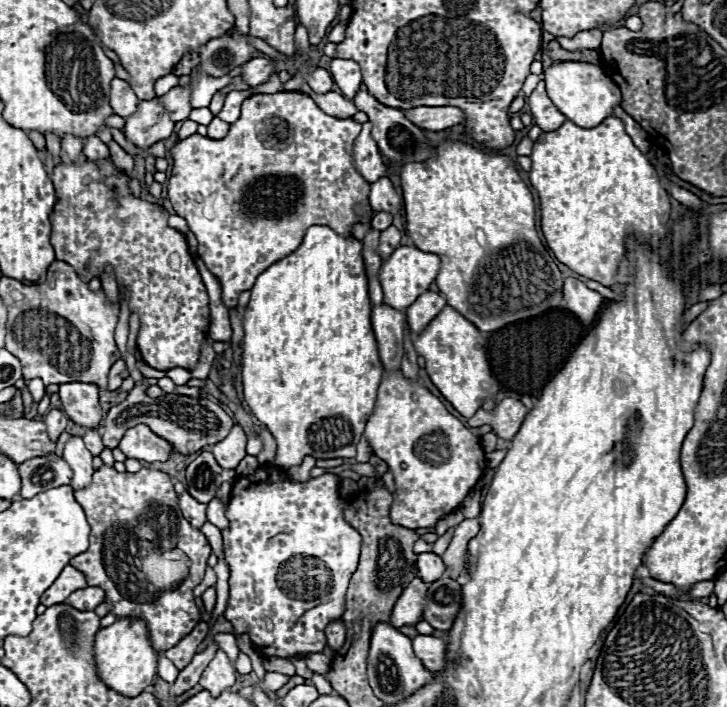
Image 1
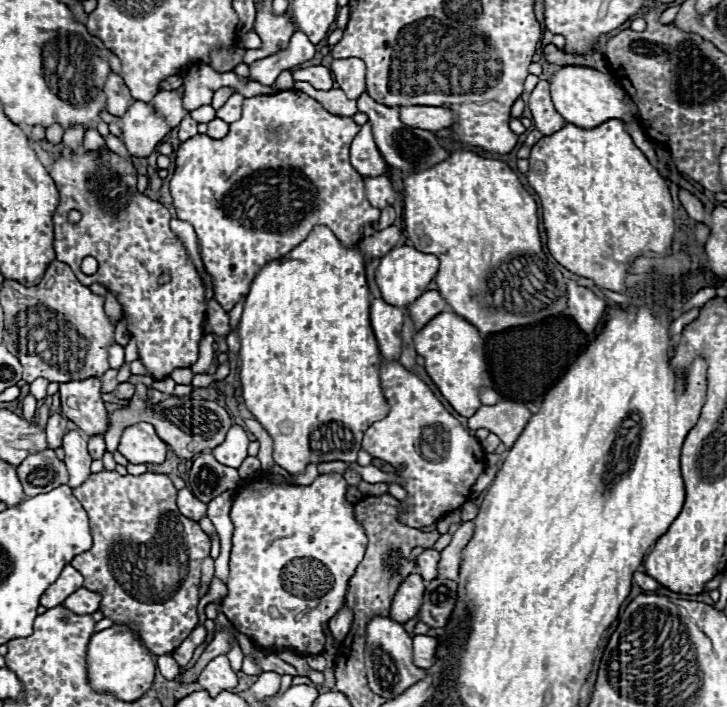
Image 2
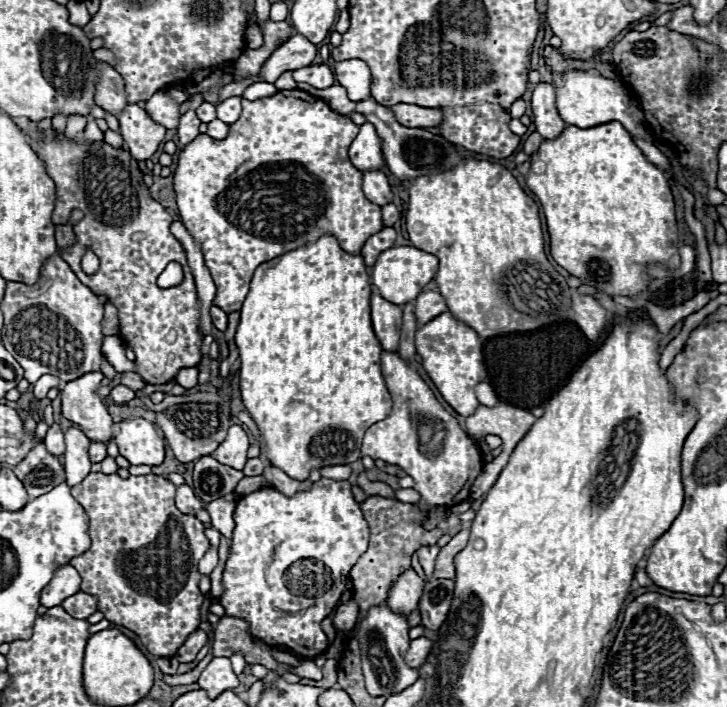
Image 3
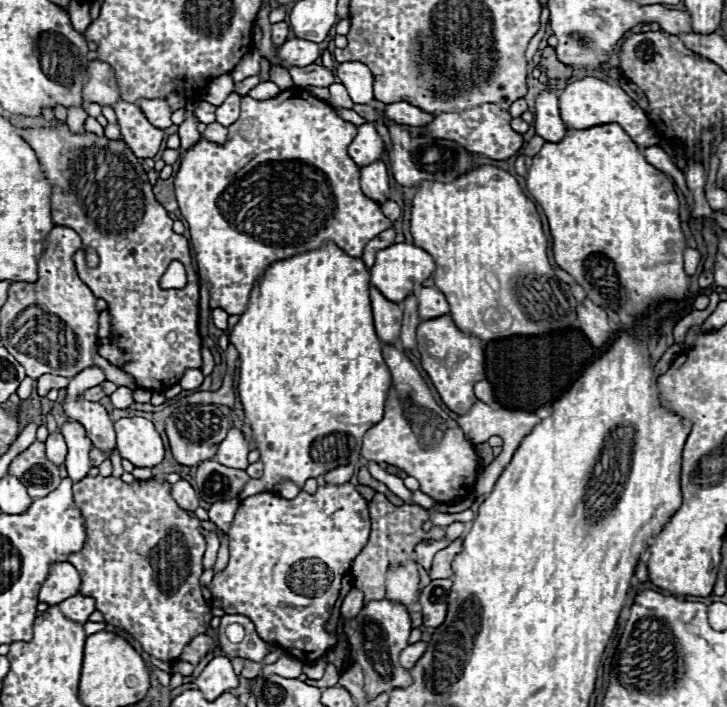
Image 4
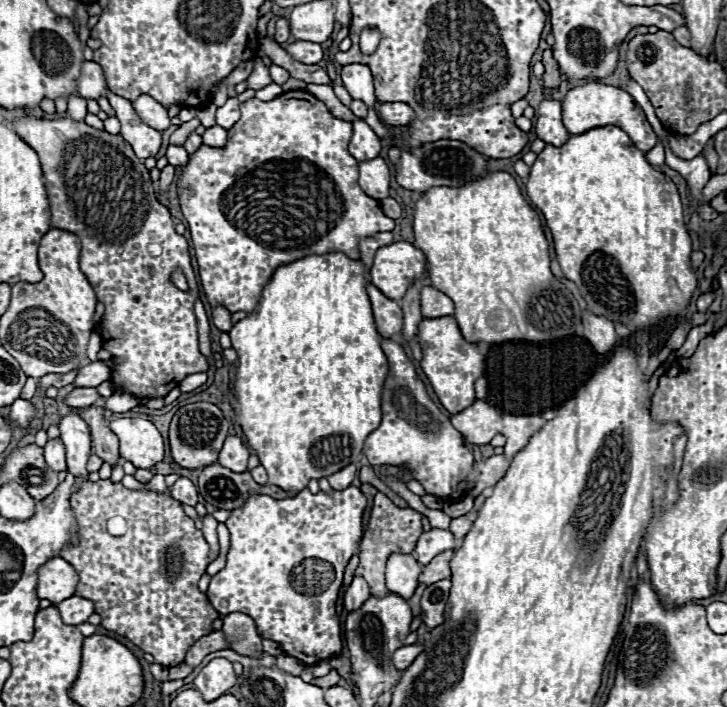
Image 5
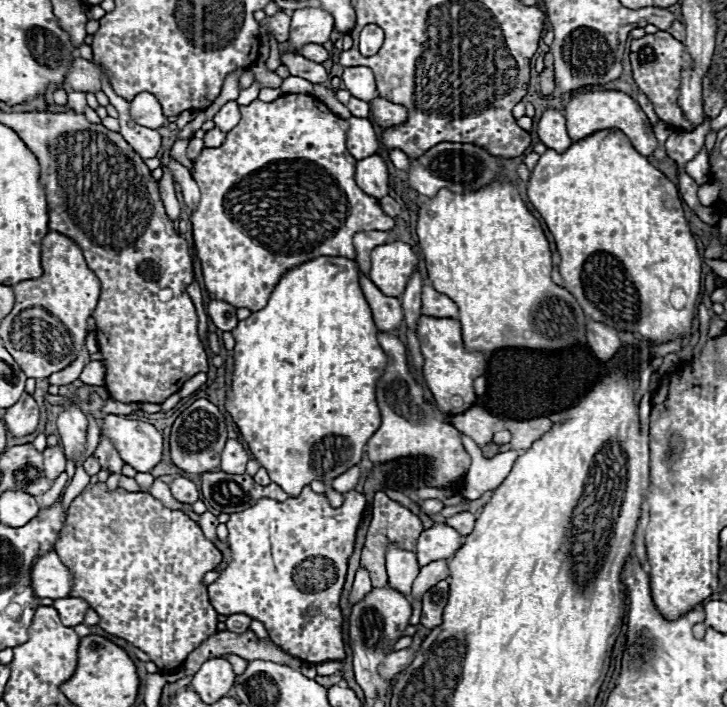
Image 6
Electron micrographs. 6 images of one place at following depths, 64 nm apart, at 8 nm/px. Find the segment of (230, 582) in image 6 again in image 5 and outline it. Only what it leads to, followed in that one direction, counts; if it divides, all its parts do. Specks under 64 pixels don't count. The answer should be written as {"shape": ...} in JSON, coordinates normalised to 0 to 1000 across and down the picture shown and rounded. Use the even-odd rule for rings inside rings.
{"shape":[[[479,687],[473,693],[457,693],[457,699],[448,699],[448,696],[437,696],[437,699],[426,699],[424,693],[415,693],[410,696],[404,704],[391,704],[391,707],[377,707],[374,702],[366,702],[366,699],[355,699],[355,702],[347,702],[338,707],[338,713],[333,719],[325,719],[319,721],[311,744],[316,750],[316,778],[314,778],[314,792],[311,792],[311,801],[292,815],[289,820],[289,832],[286,832],[286,846],[292,851],[292,857],[303,866],[303,868],[319,868],[319,866],[333,866],[333,868],[341,868],[344,874],[349,874],[352,885],[355,885],[355,894],[360,897],[360,902],[366,905],[377,905],[382,908],[391,922],[396,928],[404,928],[410,934],[415,934],[418,939],[435,939],[437,934],[446,934],[446,931],[454,931],[459,925],[468,925],[470,919],[470,902],[468,902],[468,883],[465,883],[465,874],[462,874],[462,850],[465,849],[465,837],[468,837],[468,829],[470,829],[470,815],[473,815],[473,803],[479,798],[479,792],[492,784],[495,778],[495,764],[501,758],[501,741],[498,741],[498,727],[501,727],[501,719],[503,719],[503,704],[501,699],[490,690],[490,687]]]}

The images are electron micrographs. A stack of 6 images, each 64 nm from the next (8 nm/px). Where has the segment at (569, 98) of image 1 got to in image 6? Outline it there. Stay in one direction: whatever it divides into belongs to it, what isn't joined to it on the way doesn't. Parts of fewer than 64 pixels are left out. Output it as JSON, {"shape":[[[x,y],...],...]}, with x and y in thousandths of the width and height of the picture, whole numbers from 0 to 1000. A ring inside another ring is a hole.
{"shape":[[[801,127],[801,130],[787,130],[784,144],[776,153],[776,167],[779,167],[779,181],[787,198],[798,198],[812,192],[814,187],[823,187],[828,181],[850,181],[856,187],[861,187],[861,192],[869,198],[872,209],[883,218],[883,221],[894,221],[905,201],[902,192],[897,187],[897,178],[889,167],[889,161],[883,158],[883,153],[878,150],[878,144],[872,139],[867,139],[858,130],[850,127]]]}

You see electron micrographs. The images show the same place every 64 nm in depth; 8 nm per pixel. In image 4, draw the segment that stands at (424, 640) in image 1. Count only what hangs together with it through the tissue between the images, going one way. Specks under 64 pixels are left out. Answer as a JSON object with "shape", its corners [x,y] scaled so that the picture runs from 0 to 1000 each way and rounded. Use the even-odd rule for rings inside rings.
{"shape":[[[569,908],[569,911],[564,911],[561,917],[556,917],[553,922],[550,922],[550,939],[556,942],[556,945],[567,945],[569,942],[569,936],[575,936],[575,931],[580,928],[586,922],[586,908]]]}

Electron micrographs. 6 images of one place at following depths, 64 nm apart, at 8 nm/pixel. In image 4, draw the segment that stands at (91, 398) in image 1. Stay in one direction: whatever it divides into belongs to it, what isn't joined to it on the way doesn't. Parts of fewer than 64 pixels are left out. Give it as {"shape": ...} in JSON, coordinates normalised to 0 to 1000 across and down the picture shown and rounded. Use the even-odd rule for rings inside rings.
{"shape":[[[135,518],[113,523],[107,532],[96,537],[91,546],[91,563],[88,563],[88,586],[105,597],[110,597],[118,605],[121,620],[127,628],[146,639],[146,645],[160,634],[160,611],[157,597],[151,594],[149,583],[138,583],[140,574],[135,569],[116,566],[116,554],[140,543],[143,526]]]}

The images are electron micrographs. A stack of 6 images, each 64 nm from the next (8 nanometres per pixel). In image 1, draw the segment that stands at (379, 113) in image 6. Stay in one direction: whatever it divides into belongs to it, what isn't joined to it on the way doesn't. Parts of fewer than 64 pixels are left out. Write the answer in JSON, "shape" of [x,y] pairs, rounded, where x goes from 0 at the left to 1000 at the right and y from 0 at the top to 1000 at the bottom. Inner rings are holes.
{"shape":[[[575,150],[556,160],[564,173],[586,184],[611,184],[638,170],[638,158],[627,150]]]}

